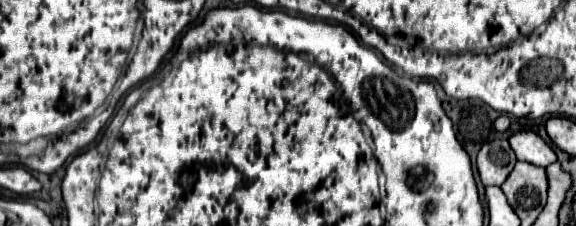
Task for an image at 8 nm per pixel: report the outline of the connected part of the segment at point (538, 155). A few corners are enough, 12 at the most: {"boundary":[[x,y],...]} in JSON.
{"boundary":[[532,130],[512,132],[518,160],[544,168],[554,150]]}

